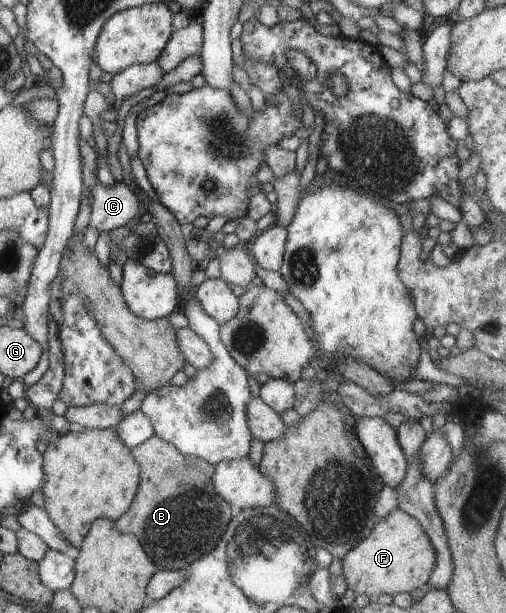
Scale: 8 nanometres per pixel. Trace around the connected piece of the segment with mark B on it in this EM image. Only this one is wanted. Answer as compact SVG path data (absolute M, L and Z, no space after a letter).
M153 435L146 442L131 450L133 459L140 467L140 480L131 507L114 523L115 529L122 533L134 535L161 570L181 571L191 561L199 560L217 545L233 517L231 506L213 491L212 475L215 466L204 459L184 456L177 448Z

